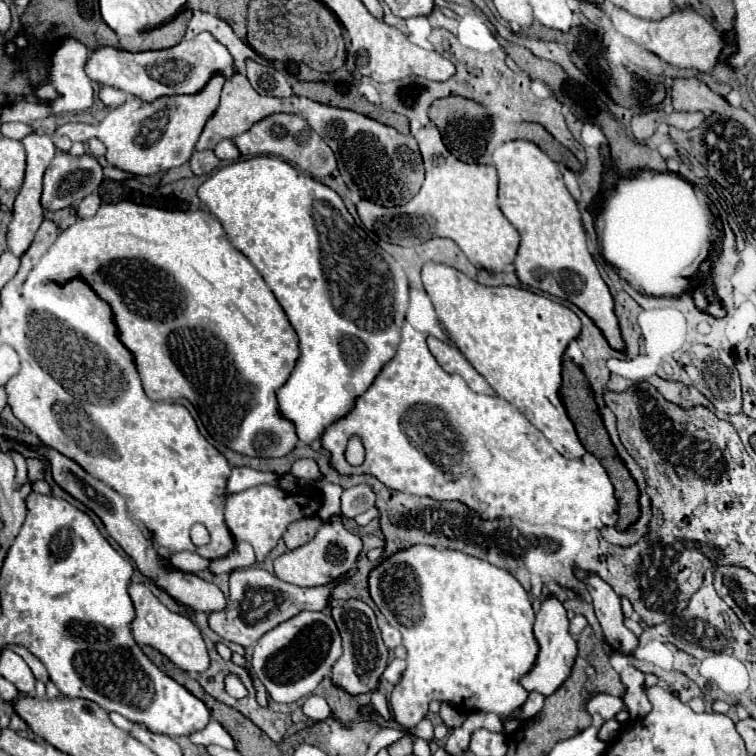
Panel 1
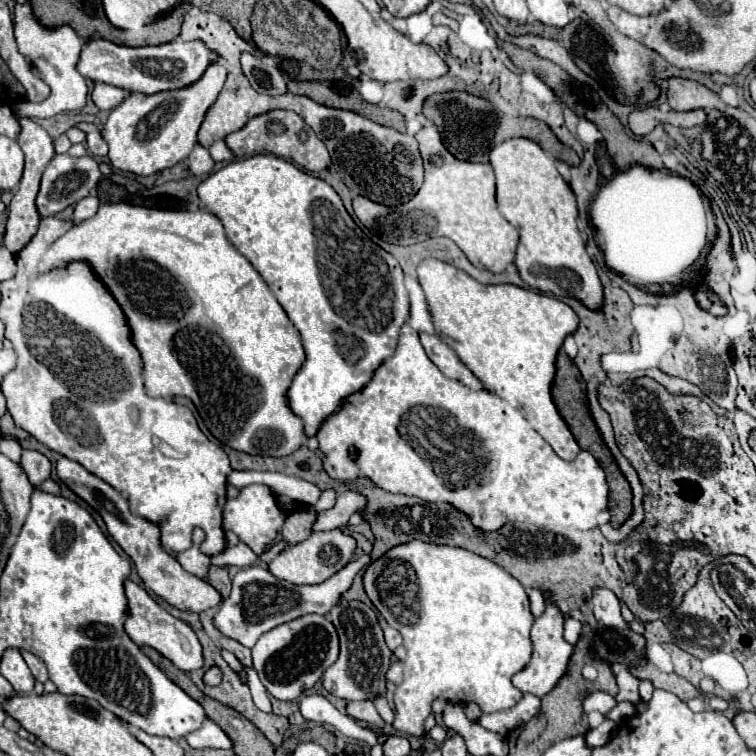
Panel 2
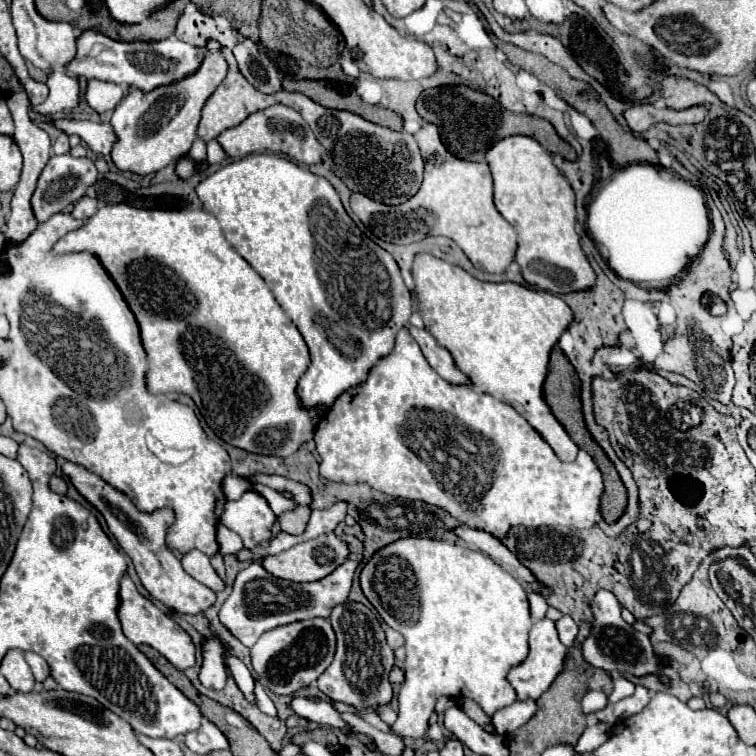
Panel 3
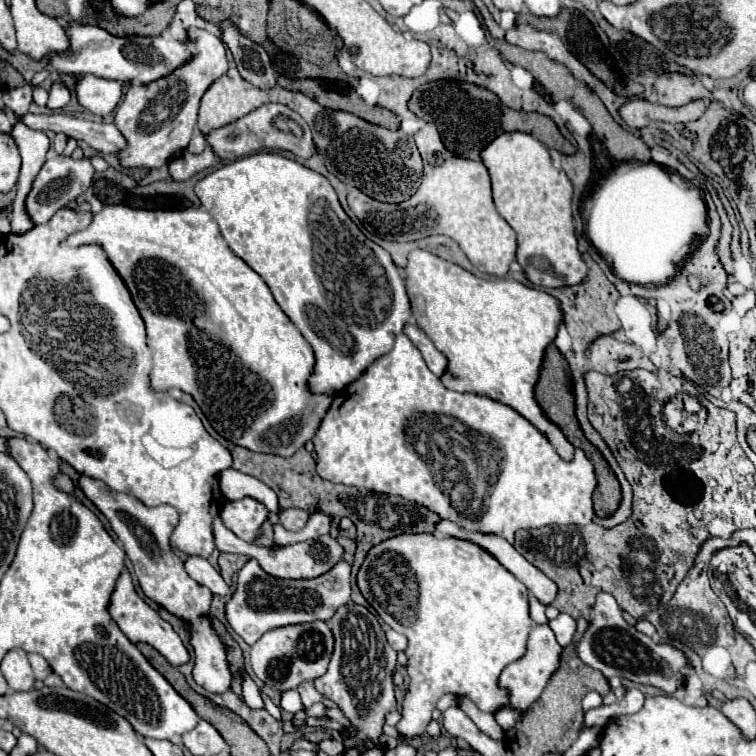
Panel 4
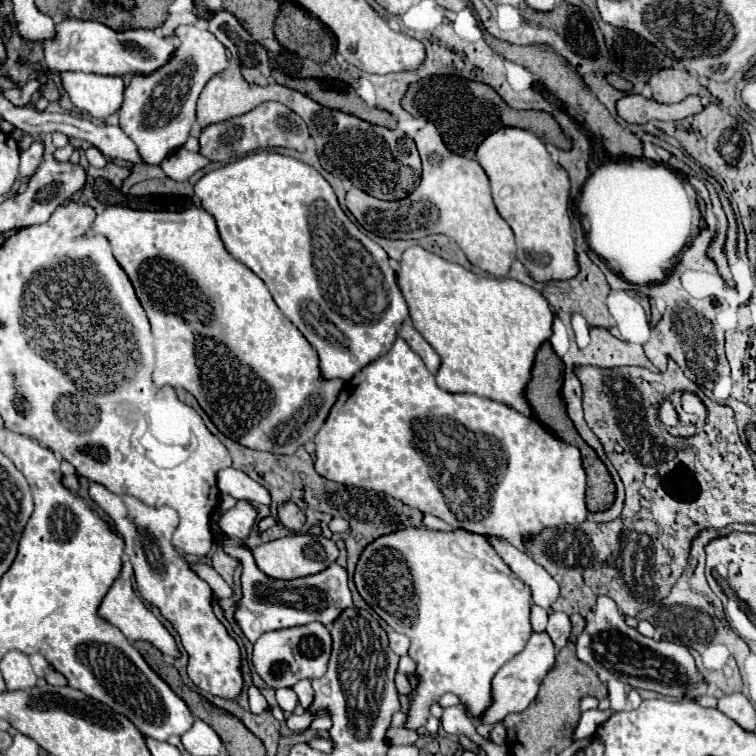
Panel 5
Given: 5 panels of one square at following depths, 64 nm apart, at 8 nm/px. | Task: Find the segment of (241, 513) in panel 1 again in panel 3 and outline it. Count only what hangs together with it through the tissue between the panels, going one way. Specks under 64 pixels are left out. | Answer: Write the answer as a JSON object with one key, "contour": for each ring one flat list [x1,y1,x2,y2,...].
{"contour":[[254,490,244,492,240,500,226,502,220,518,220,522,234,530,250,550,272,538,272,526,276,520,278,516,272,512,266,498]]}

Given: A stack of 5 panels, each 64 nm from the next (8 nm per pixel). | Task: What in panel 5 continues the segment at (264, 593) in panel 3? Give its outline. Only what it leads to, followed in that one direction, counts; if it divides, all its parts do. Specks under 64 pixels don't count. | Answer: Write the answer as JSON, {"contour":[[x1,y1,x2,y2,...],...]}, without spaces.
{"contour":[[228,540,224,544,224,550,242,562,242,598,236,604,234,622,240,626,240,630,250,642,256,642,268,630,302,626,314,620,328,626,332,624,332,620,336,620,336,616,344,608,352,606,352,596,348,588,348,572,344,566,332,564,324,572,318,572,316,576,306,576,296,580,274,580,266,576,256,566,254,556,248,550,240,548,234,540]]}

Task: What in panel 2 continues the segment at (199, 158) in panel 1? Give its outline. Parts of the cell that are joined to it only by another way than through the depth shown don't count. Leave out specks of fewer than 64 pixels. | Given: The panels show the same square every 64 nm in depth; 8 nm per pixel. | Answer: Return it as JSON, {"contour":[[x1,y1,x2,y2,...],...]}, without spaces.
{"contour":[[196,144,196,148,188,156,188,166,194,176,204,176,214,168,214,160,206,148,200,148,200,144]]}

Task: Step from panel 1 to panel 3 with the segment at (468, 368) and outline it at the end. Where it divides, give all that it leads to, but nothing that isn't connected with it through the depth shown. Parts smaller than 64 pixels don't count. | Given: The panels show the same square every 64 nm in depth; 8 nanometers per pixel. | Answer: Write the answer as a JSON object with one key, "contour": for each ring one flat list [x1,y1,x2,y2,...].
{"contour":[[410,326,410,332,412,332,414,340,420,344,420,350,422,350,422,354,426,356,428,364,430,364,442,378,446,378,446,380,452,382,452,384,470,384,470,378,454,364,452,354,450,354,446,348,438,346,436,340,434,340,434,336,432,336,428,330]]}

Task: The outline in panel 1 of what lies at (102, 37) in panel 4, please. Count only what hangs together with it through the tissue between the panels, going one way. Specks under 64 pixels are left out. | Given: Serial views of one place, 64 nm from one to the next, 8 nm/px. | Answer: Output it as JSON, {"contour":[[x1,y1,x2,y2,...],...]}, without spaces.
{"contour":[[202,32,194,40,182,40,180,44,160,52,132,54,108,46,98,48,92,52,86,72,98,84,118,88,126,94,142,98,144,102,152,102,162,96,198,94,214,74,222,74,226,80,230,80,234,76,234,58,228,48,220,44,210,32]]}

